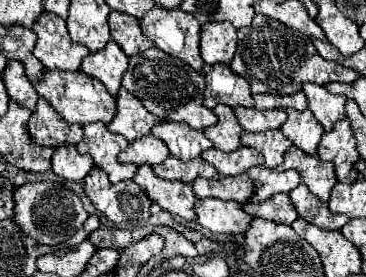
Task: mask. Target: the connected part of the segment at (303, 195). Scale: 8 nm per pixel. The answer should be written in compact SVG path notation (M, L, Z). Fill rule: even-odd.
M299 183L291 193L291 203L295 205L297 213L301 219L305 219L307 223L313 223L313 225L319 225L323 229L341 229L349 217L347 215L335 215L329 211L329 207L319 201L305 183Z

